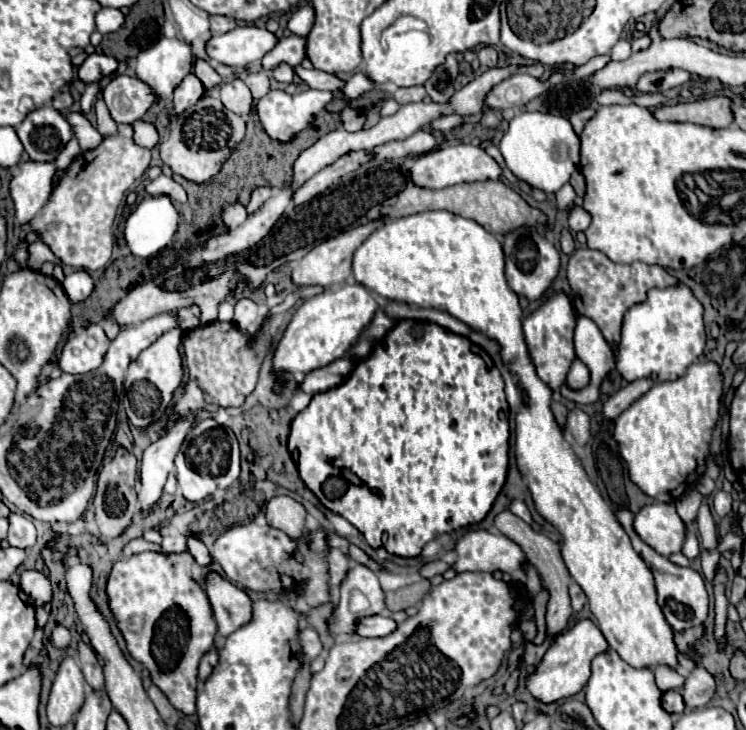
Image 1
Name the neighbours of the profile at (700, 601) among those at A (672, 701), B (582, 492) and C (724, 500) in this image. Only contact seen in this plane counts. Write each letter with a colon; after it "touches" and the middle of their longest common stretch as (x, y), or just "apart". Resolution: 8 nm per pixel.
A: apart
B: touches (649, 569)
C: apart

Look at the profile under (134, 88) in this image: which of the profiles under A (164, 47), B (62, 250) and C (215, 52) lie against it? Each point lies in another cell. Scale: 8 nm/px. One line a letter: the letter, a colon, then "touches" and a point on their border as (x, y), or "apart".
A: touches (148, 86)
B: touches (125, 122)
C: apart

